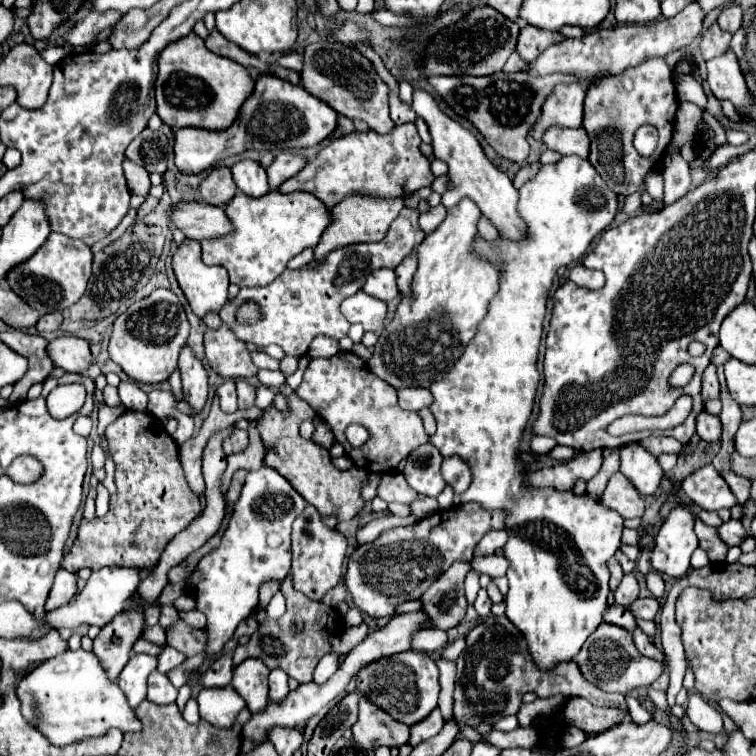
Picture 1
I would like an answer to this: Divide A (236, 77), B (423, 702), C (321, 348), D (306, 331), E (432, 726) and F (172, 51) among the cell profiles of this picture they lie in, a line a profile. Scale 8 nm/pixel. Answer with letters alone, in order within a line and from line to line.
A F
B
C
D
E

